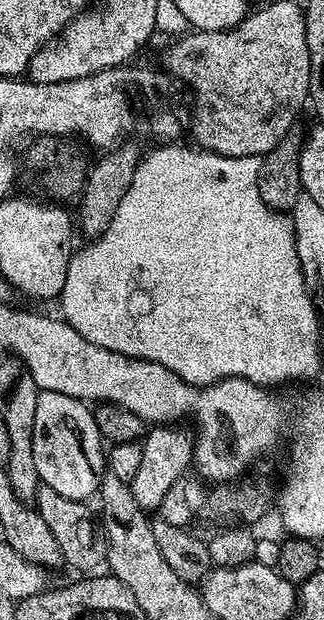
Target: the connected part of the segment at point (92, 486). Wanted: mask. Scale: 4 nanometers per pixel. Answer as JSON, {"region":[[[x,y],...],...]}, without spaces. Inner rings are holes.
{"region":[[[41,391],[38,395],[38,411],[34,411],[34,465],[38,467],[41,486],[58,491],[58,495],[66,495],[66,499],[87,502],[88,497],[95,498],[98,493],[98,472],[91,459],[84,454],[75,431],[67,425],[67,421],[91,422],[92,415],[93,410],[85,402],[70,395],[62,395],[58,391]]]}

